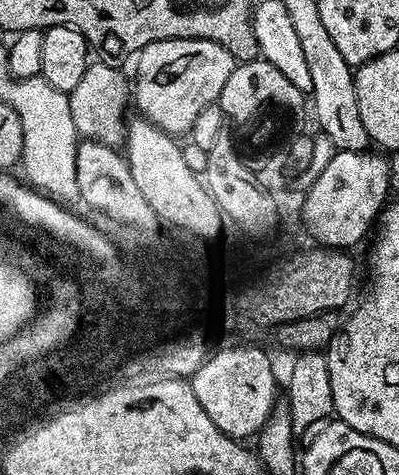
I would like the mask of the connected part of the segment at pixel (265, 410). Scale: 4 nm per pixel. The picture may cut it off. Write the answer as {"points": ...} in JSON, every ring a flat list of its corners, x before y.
{"points":[[236,344,216,353,214,350,189,380,193,395,197,395,197,403,205,407,205,415,217,423,219,430,236,439,248,439,258,434,277,404,275,369,267,358,266,348,256,344]]}

